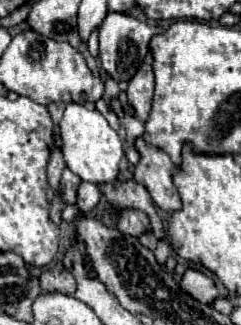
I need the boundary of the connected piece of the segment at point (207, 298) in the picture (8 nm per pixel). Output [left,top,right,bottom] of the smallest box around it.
[180,268,218,304]

